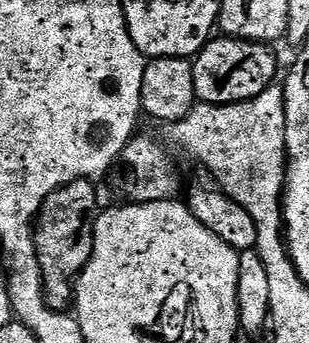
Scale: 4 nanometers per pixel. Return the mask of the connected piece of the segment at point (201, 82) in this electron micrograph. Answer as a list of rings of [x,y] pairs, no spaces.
[[[224,35],[210,40],[193,61],[198,102],[207,105],[234,105],[255,99],[278,80],[277,57],[269,49],[272,48],[265,43],[242,41]]]

